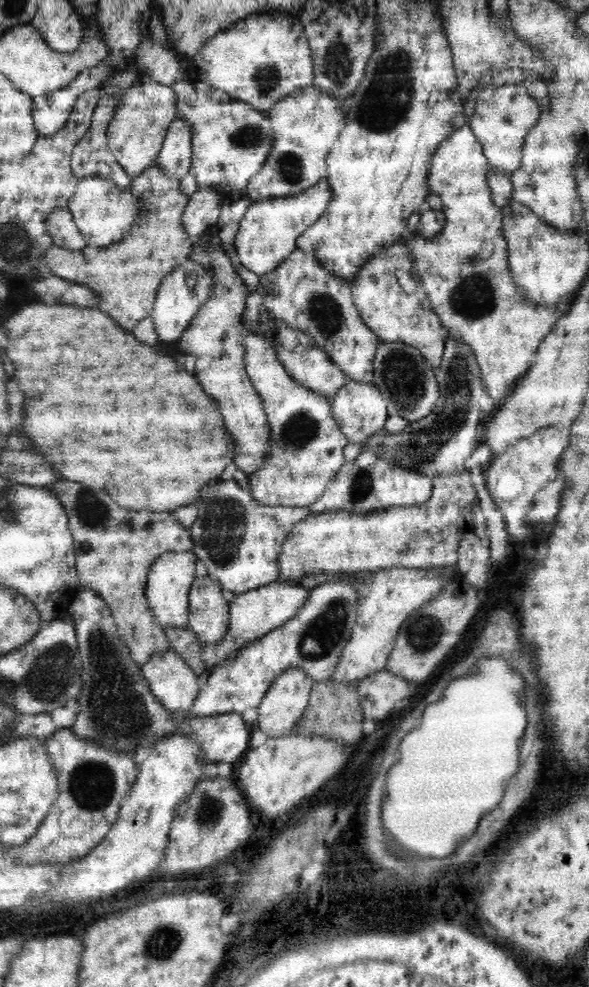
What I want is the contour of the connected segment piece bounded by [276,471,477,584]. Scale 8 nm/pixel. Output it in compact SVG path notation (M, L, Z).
M467 471L451 475L444 473L432 479L432 496L419 505L396 506L396 508L368 513L346 510L310 513L310 516L295 524L288 532L278 558L280 574L276 581L299 584L300 579L310 571L347 573L394 567L429 569L438 566L454 566L460 560L460 540L464 538L464 532L473 532L472 504L477 498L476 485Z

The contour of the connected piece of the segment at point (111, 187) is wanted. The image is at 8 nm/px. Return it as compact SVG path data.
M89 176L79 181L76 194L70 199L68 207L87 246L106 247L122 240L130 232L137 215L136 201L130 190L120 188L114 181Z

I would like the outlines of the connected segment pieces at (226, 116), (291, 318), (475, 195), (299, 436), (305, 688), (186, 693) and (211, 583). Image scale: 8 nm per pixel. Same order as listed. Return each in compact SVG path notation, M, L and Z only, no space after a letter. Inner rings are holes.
M180 74L178 82L174 82L171 87L176 93L177 116L186 119L190 123L190 129L192 129L192 168L190 168L190 174L195 176L198 188L216 189L225 195L238 191L244 192L252 176L258 174L260 168L264 166L264 162L270 156L270 150L274 146L274 129L270 125L268 116L263 111L252 108L252 106L248 108L248 104L244 104L246 110L242 112L242 118L236 118L232 114L234 100L228 93L205 82L194 80L187 74Z
M298 248L280 262L278 268L259 276L257 292L263 297L265 307L277 319L282 319L290 328L304 331L312 342L328 353L332 362L344 371L348 380L372 383L374 357L380 343L378 335L364 322L354 303L351 286L346 279L333 275L320 263L316 255L301 252Z
M468 121L452 132L434 152L428 172L428 195L437 194L442 199L442 211L446 222L442 233L434 241L421 238L418 232L406 237L407 248L414 262L414 269L424 285L424 290L432 302L434 313L440 317L445 336L460 339L472 348L482 375L486 392L493 398L496 407L502 398L510 396L517 380L529 371L540 341L550 332L552 325L564 314L560 307L546 308L544 305L527 300L518 291L510 274L508 244L503 234L503 216L490 195L488 187L489 162L483 147L474 136ZM530 306L536 312L524 312Z
M243 322L241 334L246 373L260 394L270 425L270 450L264 466L248 475L251 494L261 506L302 508L314 504L340 467L346 465L346 435L339 429L331 402L292 378L270 341L250 331Z
M301 668L284 670L271 683L268 692L266 692L260 706L258 706L260 716L256 726L260 727L260 730L268 738L288 735L292 728L300 723L300 718L302 718L302 714L304 714L308 706L311 688L314 686L314 683L315 680L310 678Z
M174 650L156 652L146 664L141 665L141 674L146 679L150 692L156 697L156 700L172 713L176 710L188 713L202 687L199 676Z
M209 576L196 577L190 588L188 629L204 645L220 644L230 624L230 603L222 595L221 584Z

